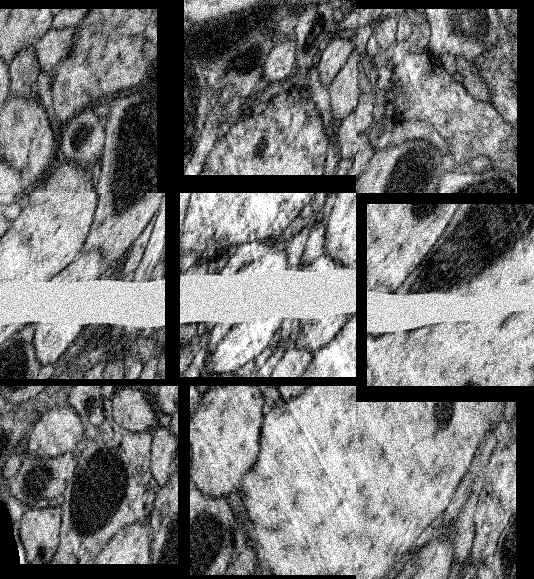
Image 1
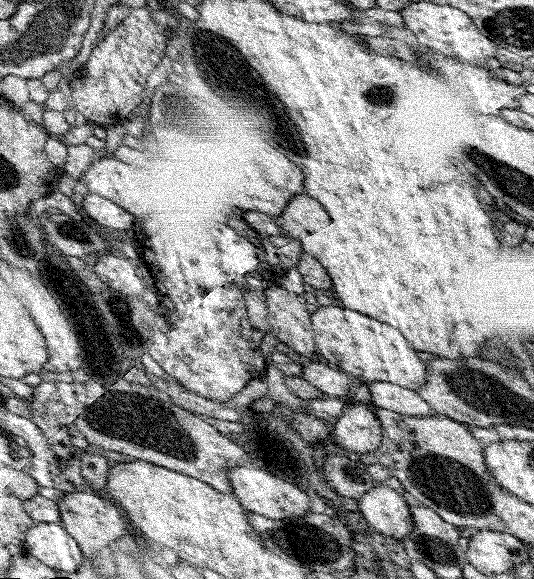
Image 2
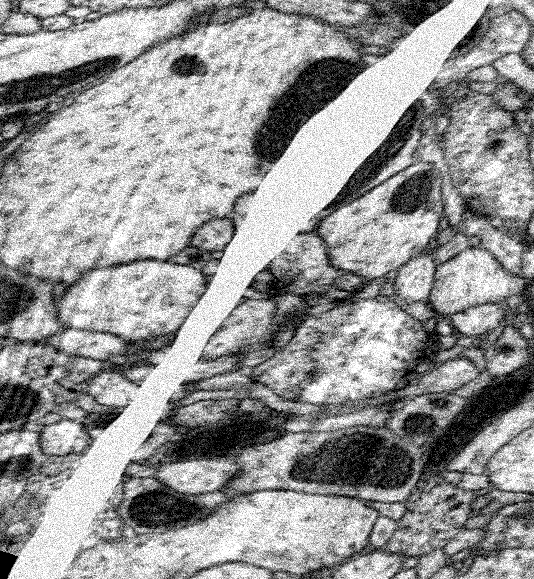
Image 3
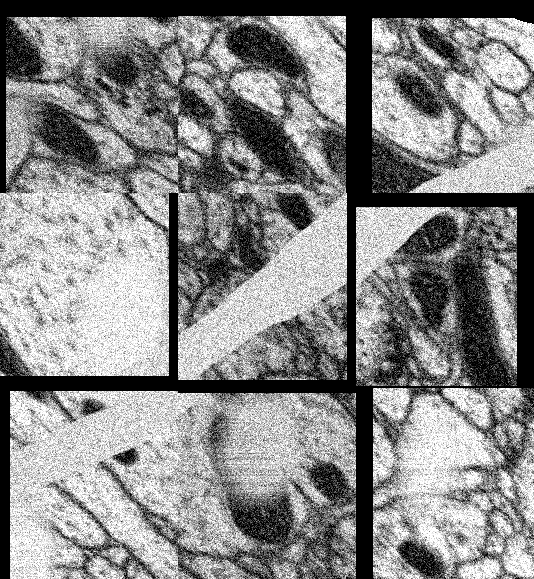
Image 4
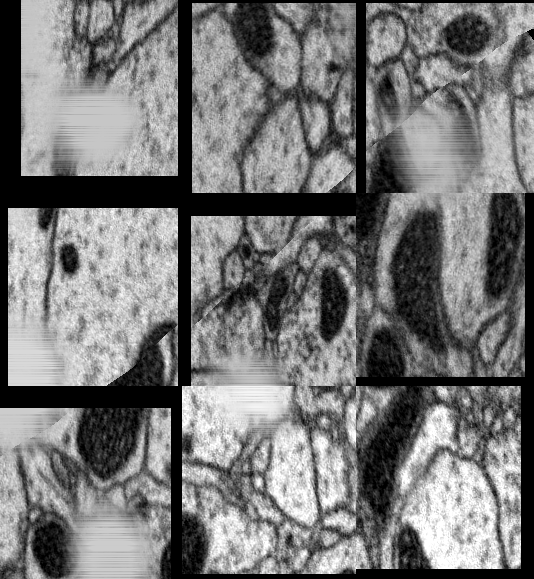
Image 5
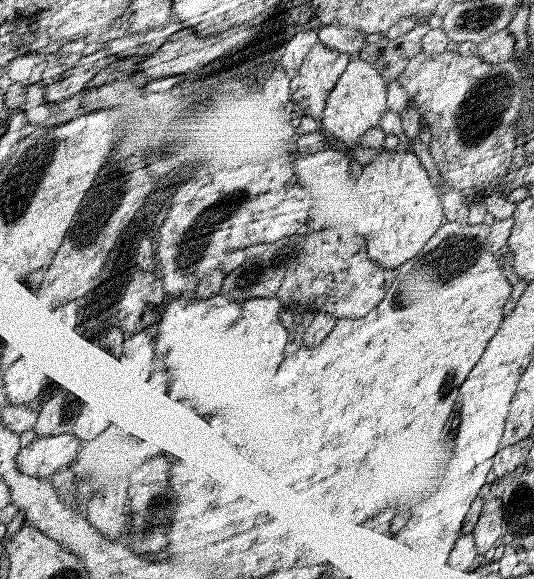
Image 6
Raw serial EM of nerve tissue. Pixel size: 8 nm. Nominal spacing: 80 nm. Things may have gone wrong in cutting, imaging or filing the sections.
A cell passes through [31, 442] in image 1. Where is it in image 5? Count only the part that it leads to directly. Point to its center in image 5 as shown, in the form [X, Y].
[387, 34]

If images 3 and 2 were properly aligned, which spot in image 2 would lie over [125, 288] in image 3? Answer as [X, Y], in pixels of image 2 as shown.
[370, 341]

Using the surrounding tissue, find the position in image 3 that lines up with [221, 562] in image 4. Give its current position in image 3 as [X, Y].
[312, 25]

